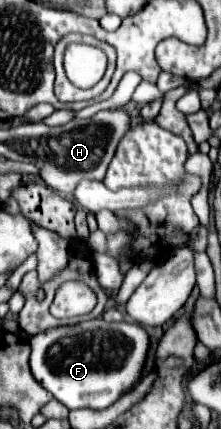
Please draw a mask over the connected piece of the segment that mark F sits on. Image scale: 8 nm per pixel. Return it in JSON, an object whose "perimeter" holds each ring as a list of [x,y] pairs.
{"perimeter":[[[94,318],[88,322],[80,322],[74,326],[58,326],[50,328],[42,334],[30,338],[30,372],[36,382],[44,386],[56,400],[60,400],[66,408],[94,408],[102,410],[114,404],[122,394],[126,394],[136,382],[142,378],[142,368],[146,364],[150,336],[140,324],[132,322],[106,322],[104,318]]]}

